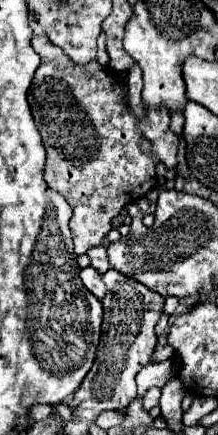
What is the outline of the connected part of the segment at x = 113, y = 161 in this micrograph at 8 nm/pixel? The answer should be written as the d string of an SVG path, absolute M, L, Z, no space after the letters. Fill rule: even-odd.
M33 36L33 48L41 56L41 68L37 68L31 88L29 88L29 106L37 124L37 130L43 136L43 146L47 150L45 160L45 182L53 192L65 196L69 206L73 208L71 216L71 232L75 242L75 254L81 256L89 248L99 246L103 238L109 234L111 220L129 204L143 198L149 190L157 186L155 166L157 162L165 162L167 168L177 166L177 144L179 138L169 130L169 114L167 112L153 112L151 108L145 110L145 118L137 120L127 104L127 88L115 78L113 72L105 70L99 62L77 66L69 60L69 56L51 44L47 36ZM139 136L145 136L153 142L155 156L147 156L139 148Z

